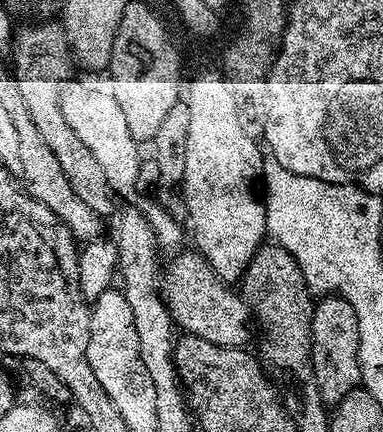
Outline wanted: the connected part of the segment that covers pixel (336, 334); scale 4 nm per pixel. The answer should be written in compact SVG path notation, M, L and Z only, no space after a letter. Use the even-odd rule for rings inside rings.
M323 297L316 302L311 322L311 356L313 373L317 377L324 404L339 403L350 391L356 390L362 384L357 313L353 313L353 305L349 305L347 299Z

